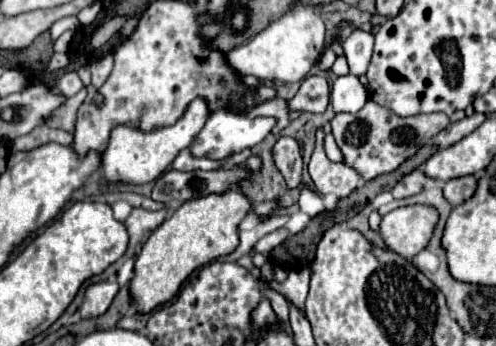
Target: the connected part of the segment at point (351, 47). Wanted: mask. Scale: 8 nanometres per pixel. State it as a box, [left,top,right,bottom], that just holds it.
[343,30,373,76]

